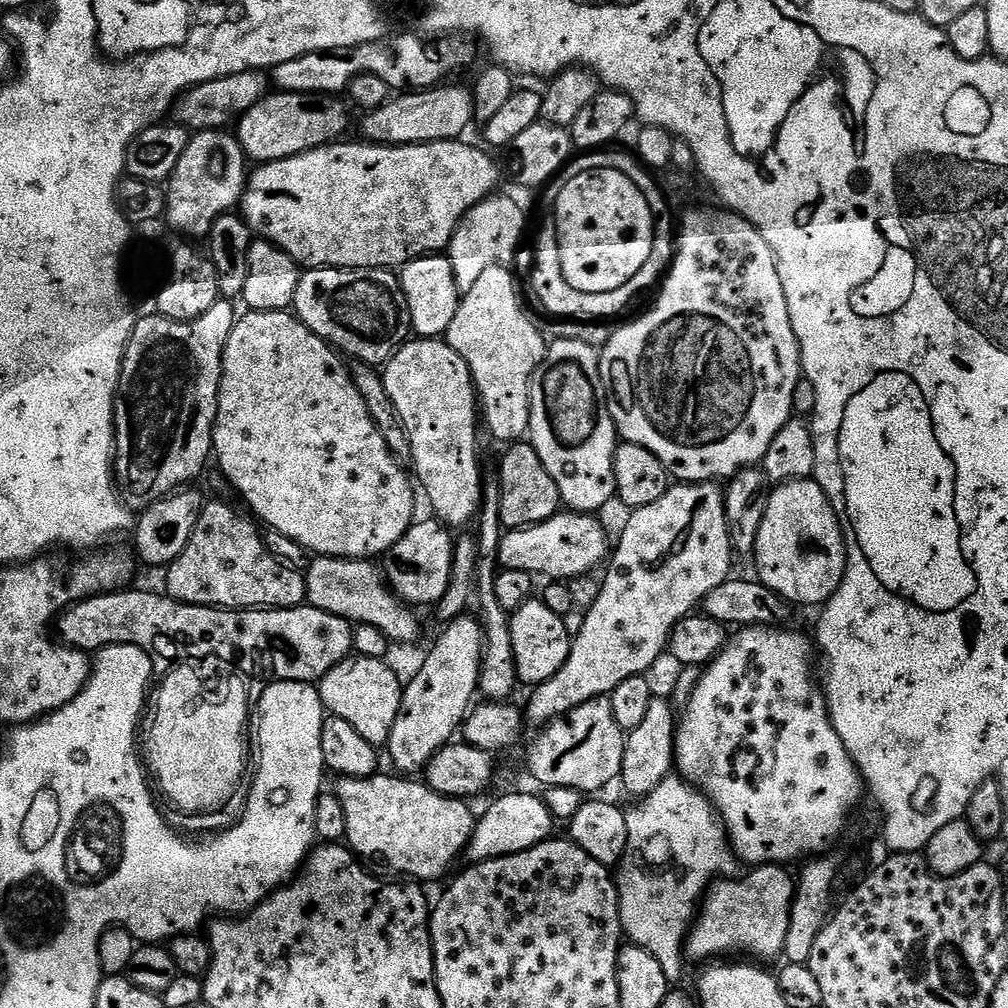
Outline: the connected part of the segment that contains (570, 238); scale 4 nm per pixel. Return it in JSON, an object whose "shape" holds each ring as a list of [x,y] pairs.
{"shape":[[[613,168],[577,172],[577,176],[569,175],[566,186],[554,201],[556,246],[560,250],[562,274],[566,282],[574,286],[574,290],[582,290],[586,294],[618,290],[641,270],[650,257],[656,220],[650,214],[650,206],[646,206],[646,198],[642,198],[642,190],[638,190],[638,186],[634,186],[626,174],[618,174],[618,170]]]}

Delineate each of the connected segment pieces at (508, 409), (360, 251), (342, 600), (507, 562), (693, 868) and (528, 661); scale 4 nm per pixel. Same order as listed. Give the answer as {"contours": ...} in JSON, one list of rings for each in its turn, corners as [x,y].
{"contours":[[[[497,266],[483,272],[478,282],[474,282],[474,286],[470,286],[461,295],[458,314],[454,314],[454,322],[450,322],[446,333],[447,344],[464,359],[472,375],[472,382],[476,385],[478,412],[482,417],[483,427],[485,424],[489,434],[494,439],[501,440],[504,446],[523,441],[528,436],[532,375],[544,361],[546,351],[546,339],[524,313],[520,296],[516,293],[516,280],[508,271],[507,267]]],[[[463,139],[459,140],[439,140],[438,142],[430,142],[429,144],[397,144],[395,146],[390,144],[370,144],[367,142],[359,142],[360,144],[344,144],[345,142],[333,142],[331,144],[325,144],[322,148],[315,148],[309,152],[303,152],[297,156],[291,156],[285,160],[269,160],[261,163],[260,168],[257,172],[253,171],[249,175],[248,182],[244,186],[244,194],[238,201],[238,212],[242,217],[248,228],[255,234],[259,239],[269,240],[274,246],[278,246],[286,254],[290,254],[290,258],[294,258],[296,263],[303,266],[305,269],[310,268],[387,268],[389,270],[399,270],[404,265],[409,264],[410,261],[416,260],[419,256],[430,256],[433,254],[440,254],[447,249],[448,244],[452,241],[452,235],[454,230],[460,225],[460,219],[464,217],[465,212],[468,212],[474,206],[478,206],[478,202],[482,202],[487,196],[493,195],[497,191],[496,179],[499,178],[500,172],[496,169],[496,164],[487,156],[489,153],[485,151],[483,147],[471,148],[470,145],[464,144]]],[[[316,556],[307,565],[306,583],[308,586],[307,603],[313,608],[338,615],[342,619],[351,621],[353,625],[365,624],[374,626],[387,636],[389,641],[400,644],[412,644],[420,636],[420,620],[415,616],[413,609],[404,601],[398,599],[388,587],[384,573],[379,567],[375,568],[372,560],[341,560],[338,556]]],[[[561,510],[549,520],[532,524],[528,528],[513,528],[500,538],[499,567],[503,570],[522,570],[533,578],[548,576],[552,582],[569,582],[589,575],[605,563],[610,556],[608,532],[596,521],[595,515],[586,512]]],[[[669,774],[643,799],[633,804],[636,805],[626,812],[628,841],[618,863],[620,873],[617,871],[614,876],[620,894],[620,927],[631,943],[658,958],[662,974],[666,974],[669,982],[676,982],[686,965],[686,941],[698,915],[698,901],[708,885],[717,878],[735,877],[738,861],[732,851],[728,833],[724,831],[712,803],[696,785],[689,784],[683,776]]],[[[533,598],[524,603],[517,612],[511,613],[509,626],[512,635],[513,661],[516,663],[516,679],[521,685],[535,686],[554,678],[566,662],[572,649],[573,633],[568,632],[565,617],[554,614],[543,599]]]]}

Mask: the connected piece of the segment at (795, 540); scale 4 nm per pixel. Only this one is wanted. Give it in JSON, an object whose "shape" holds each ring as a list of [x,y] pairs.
{"shape":[[[815,479],[787,480],[785,484],[777,484],[769,491],[766,514],[762,518],[762,526],[758,526],[755,560],[755,575],[760,583],[772,592],[777,592],[789,605],[822,606],[836,593],[846,570],[848,547],[844,544],[844,529],[834,506]]]}

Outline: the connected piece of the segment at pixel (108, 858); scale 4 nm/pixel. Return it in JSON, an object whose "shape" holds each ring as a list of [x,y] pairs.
{"shape":[[[90,798],[76,811],[76,816],[72,816],[72,824],[68,824],[64,848],[60,848],[64,876],[77,882],[99,882],[116,876],[116,872],[124,868],[126,845],[128,828],[120,801],[114,798]]]}

